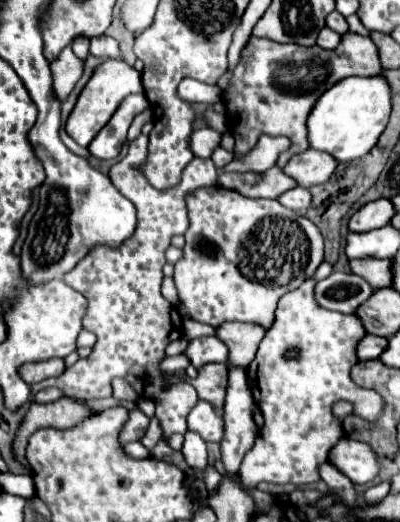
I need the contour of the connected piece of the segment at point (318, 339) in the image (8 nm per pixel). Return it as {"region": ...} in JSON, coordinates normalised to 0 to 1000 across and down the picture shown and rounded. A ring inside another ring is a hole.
{"region":[[[788,533],[763,536],[743,556],[718,559],[703,567],[693,594],[688,594],[688,617],[668,632],[668,644],[648,659],[643,682],[618,705],[618,728],[638,762],[638,774],[648,778],[663,812],[653,824],[653,847],[643,847],[603,889],[603,916],[613,931],[638,935],[648,923],[688,923],[688,927],[778,927],[798,920],[798,889],[818,881],[823,862],[853,843],[858,816],[853,801],[833,793],[833,774],[848,766],[883,770],[883,797],[898,797],[918,808],[948,805],[948,793],[958,793],[958,762],[938,747],[898,743],[878,728],[878,705],[898,693],[893,686],[893,659],[918,640],[908,628],[908,617],[893,605],[863,605],[848,598],[828,598],[818,590],[798,590],[788,575]],[[718,667],[738,667],[738,682],[713,682]]]}

